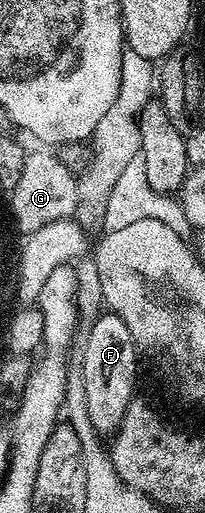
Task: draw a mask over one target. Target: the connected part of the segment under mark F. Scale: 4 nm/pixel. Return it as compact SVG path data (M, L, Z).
M104 312L91 329L85 352L86 405L90 422L94 430L101 435L115 435L123 424L128 405L137 389L135 386L138 353L135 342L122 319L114 313Z

